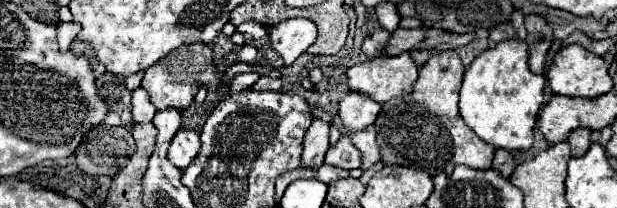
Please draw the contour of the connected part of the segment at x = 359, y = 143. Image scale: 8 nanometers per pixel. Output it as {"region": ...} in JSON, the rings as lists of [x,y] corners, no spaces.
{"region":[[[374,125],[366,127],[364,131],[350,133],[350,137],[352,137],[352,143],[362,151],[362,169],[368,169],[368,167],[372,167],[376,161],[380,161]]]}

